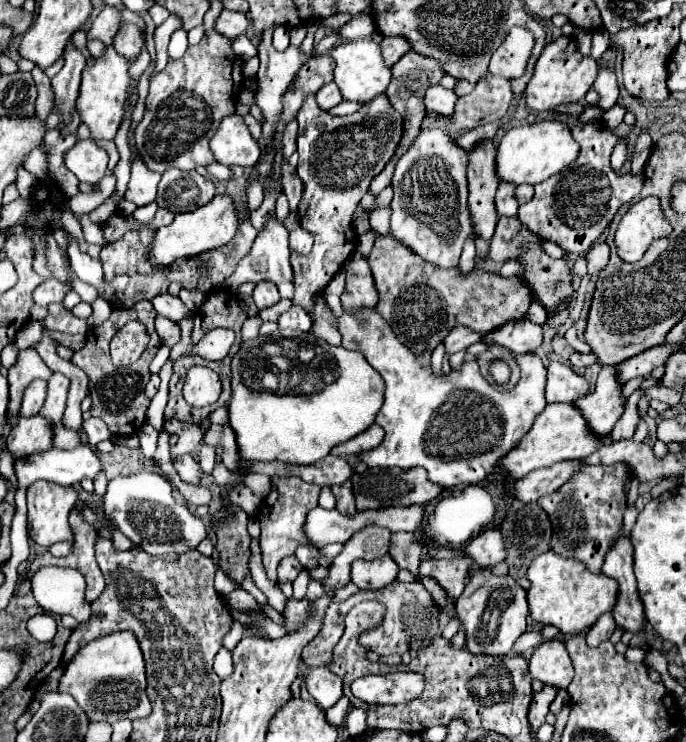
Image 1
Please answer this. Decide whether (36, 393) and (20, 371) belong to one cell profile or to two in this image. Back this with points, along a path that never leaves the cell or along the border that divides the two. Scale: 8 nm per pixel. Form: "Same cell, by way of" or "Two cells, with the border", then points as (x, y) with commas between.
Two cells, with the border (19, 416), (21, 400), (23, 399), (24, 391), (28, 388), (28, 385), (32, 383), (32, 381), (35, 381), (36, 379), (41, 379), (47, 382)

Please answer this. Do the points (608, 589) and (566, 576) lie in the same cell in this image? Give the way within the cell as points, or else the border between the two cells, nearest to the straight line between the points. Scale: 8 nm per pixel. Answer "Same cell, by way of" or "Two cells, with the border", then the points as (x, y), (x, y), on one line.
Same cell, by way of (587, 583)

